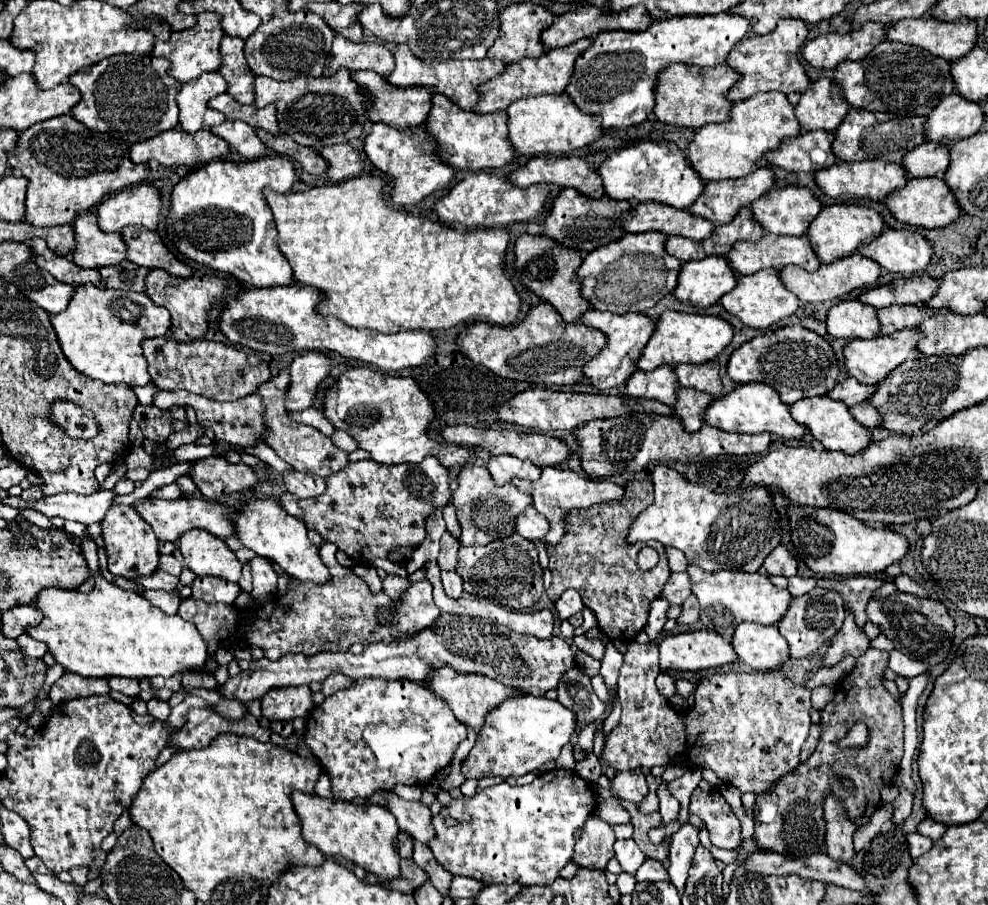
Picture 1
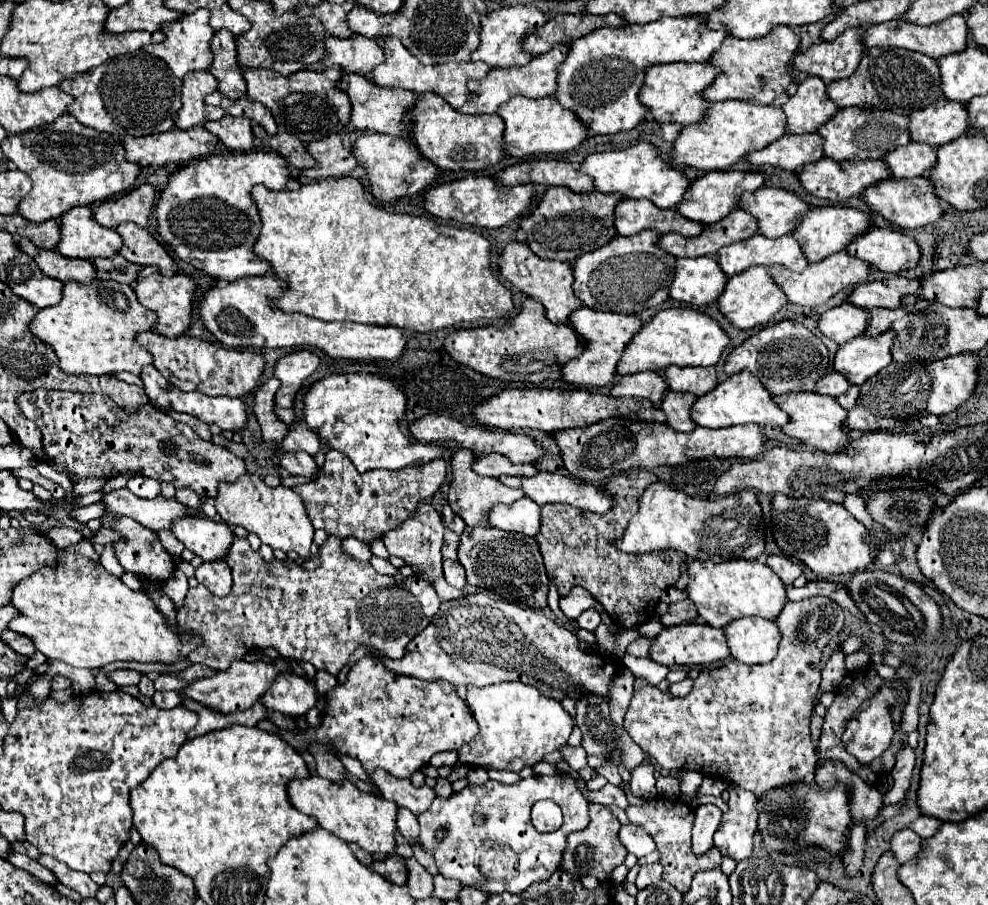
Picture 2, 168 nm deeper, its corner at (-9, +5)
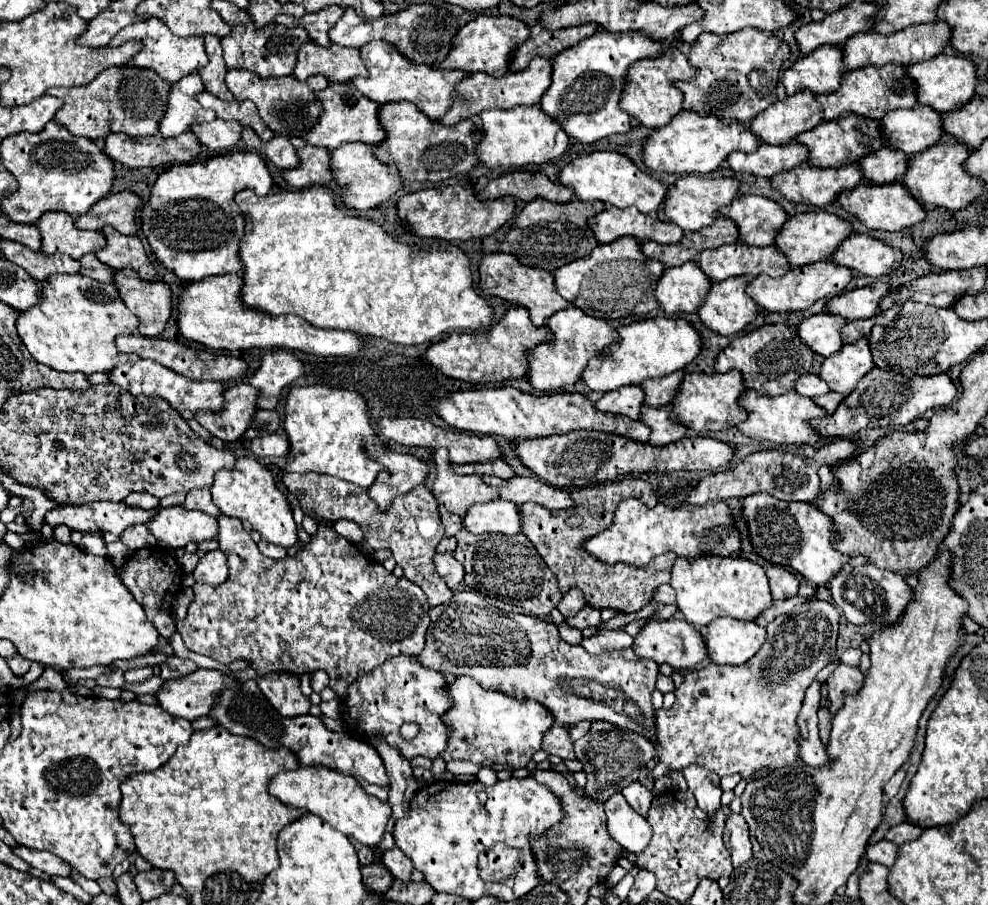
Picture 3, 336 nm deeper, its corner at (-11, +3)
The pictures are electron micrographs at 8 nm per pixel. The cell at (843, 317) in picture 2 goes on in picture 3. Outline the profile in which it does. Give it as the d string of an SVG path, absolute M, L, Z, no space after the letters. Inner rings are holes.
M818 313L808 319L804 319L798 325L798 337L802 343L806 343L814 353L822 357L830 357L836 351L842 349L842 339L840 339L840 329L846 321L838 315L830 313Z

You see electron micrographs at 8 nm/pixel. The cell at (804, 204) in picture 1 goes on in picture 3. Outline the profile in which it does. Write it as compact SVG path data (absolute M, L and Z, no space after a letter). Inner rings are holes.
M740 195L728 207L722 207L720 213L736 223L740 243L754 247L772 245L776 231L788 219L778 203L758 195Z

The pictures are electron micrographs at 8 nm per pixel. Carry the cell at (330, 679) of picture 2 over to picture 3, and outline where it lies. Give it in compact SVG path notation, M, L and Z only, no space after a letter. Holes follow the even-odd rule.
M314 671L314 673L310 675L310 683L312 683L312 689L314 689L316 693L320 693L320 691L328 685L328 675L326 675L324 671Z

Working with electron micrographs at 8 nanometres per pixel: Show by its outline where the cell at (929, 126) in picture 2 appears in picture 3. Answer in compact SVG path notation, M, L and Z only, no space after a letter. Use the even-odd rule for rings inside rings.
M922 105L890 111L878 121L890 147L904 151L906 155L914 155L936 145L944 133L940 123L940 113Z

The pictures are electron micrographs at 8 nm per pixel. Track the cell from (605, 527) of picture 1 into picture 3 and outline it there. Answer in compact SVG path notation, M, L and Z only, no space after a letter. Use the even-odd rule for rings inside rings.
M620 479L614 483L598 483L582 489L570 491L574 499L574 507L562 511L548 511L538 507L536 503L520 505L520 519L522 519L522 533L532 541L540 557L546 561L550 571L558 577L558 587L566 593L572 587L582 589L586 603L598 611L614 609L620 613L634 613L640 611L646 603L650 603L654 591L670 581L670 567L674 565L676 555L660 555L652 559L646 567L626 567L618 563L618 567L606 567L606 563L598 563L592 555L580 549L580 543L594 537L598 531L604 531L612 525L614 509L626 497L638 499L656 499L648 481L640 479Z

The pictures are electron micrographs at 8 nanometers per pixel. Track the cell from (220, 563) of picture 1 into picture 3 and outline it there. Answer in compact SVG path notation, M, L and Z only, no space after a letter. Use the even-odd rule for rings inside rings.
M184 505L158 507L156 515L146 523L158 545L178 549L190 541L202 543L218 535L218 519L204 511L190 511Z

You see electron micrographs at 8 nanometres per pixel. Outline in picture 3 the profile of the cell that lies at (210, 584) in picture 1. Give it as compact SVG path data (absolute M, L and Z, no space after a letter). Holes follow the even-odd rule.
M216 549L208 551L196 565L194 569L194 579L196 583L206 583L206 585L220 585L228 579L228 563L226 555Z

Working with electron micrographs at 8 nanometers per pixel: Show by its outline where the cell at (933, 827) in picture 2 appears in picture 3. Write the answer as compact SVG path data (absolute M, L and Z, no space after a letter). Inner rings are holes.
M904 821L904 823L900 823L900 825L892 827L892 829L888 829L886 835L884 835L884 839L890 841L890 843L896 843L896 845L902 845L902 843L906 843L906 841L918 839L920 833L922 833L922 829L920 829L918 825L910 823L910 821Z

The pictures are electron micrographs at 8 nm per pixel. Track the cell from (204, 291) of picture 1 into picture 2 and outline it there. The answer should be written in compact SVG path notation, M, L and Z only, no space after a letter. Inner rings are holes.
M142 267L140 269L140 277L138 283L132 285L134 291L140 297L140 303L146 309L152 309L158 313L158 323L156 329L158 333L162 333L164 337L180 337L186 333L186 329L190 327L190 307L192 307L192 297L198 289L196 279L178 273L176 277L162 277L158 267Z

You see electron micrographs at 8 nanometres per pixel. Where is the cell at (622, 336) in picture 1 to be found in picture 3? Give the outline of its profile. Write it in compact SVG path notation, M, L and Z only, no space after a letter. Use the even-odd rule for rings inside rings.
M568 307L554 313L546 321L546 327L552 331L554 339L538 343L534 349L526 351L526 361L528 361L526 381L538 391L556 391L564 385L576 383L588 359L598 355L600 351L604 351L604 347L608 347L614 339L618 339L616 329L612 329L604 319L590 317L578 307Z

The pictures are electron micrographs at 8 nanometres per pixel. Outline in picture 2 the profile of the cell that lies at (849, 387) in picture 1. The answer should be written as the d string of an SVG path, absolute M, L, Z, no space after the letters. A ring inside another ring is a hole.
M832 371L832 373L828 373L828 377L824 377L824 381L820 381L820 385L816 385L816 393L838 397L838 395L846 393L850 387L852 387L852 383L848 381L848 377L844 377L838 371Z

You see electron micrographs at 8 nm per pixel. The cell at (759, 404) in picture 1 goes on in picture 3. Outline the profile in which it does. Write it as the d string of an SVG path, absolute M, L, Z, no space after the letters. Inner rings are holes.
M728 371L724 375L720 373L686 373L682 379L678 393L672 399L672 419L678 423L684 423L688 429L696 433L708 433L708 431L722 431L728 427L734 427L742 419L746 419L746 413L738 405L738 397L744 391L740 371Z

